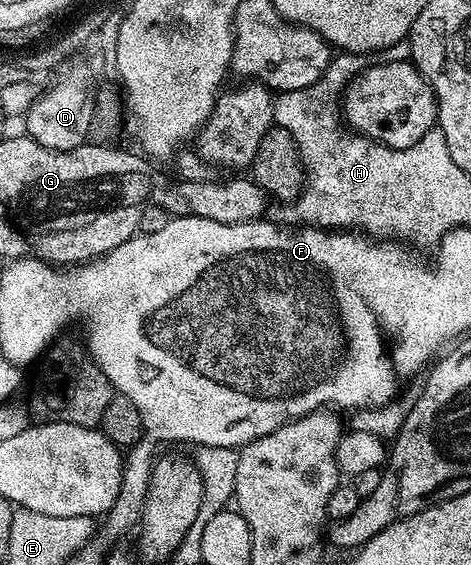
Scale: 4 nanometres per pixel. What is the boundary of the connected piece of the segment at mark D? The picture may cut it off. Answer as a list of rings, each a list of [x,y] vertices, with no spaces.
[[[71,66],[47,91],[40,93],[28,108],[25,115],[27,122],[26,137],[32,138],[37,144],[41,144],[50,150],[57,152],[69,152],[73,148],[84,145],[88,141],[87,133],[93,130],[93,121],[96,113],[96,95],[91,92],[91,78],[87,75],[87,70],[83,66]]]

